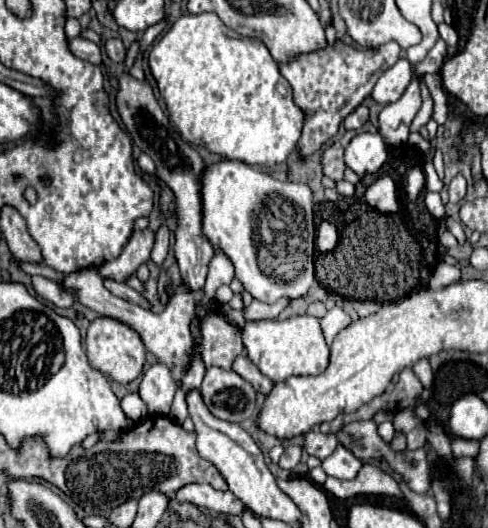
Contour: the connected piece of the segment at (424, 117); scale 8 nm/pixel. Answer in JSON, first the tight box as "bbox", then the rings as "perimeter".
{"bbox":[410,82,433,133],"perimeter":[[[424,82],[420,84],[422,106],[410,125],[410,133],[419,132],[425,126],[433,114],[433,100]]]}

